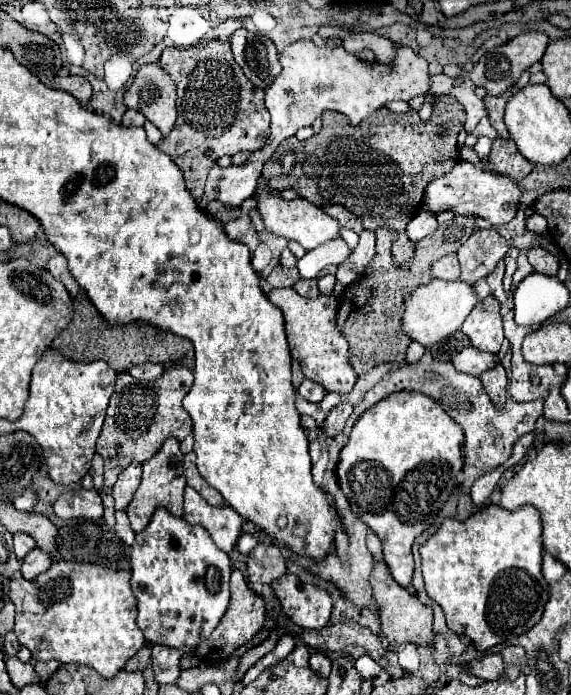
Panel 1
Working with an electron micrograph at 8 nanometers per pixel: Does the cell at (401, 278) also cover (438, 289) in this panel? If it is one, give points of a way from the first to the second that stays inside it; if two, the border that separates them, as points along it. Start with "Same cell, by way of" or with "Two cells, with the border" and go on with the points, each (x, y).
Two cells, with the border (412, 341), (402, 327), (406, 297), (409, 297), (410, 293), (413, 293), (414, 289), (419, 288), (419, 286), (429, 284), (434, 277)

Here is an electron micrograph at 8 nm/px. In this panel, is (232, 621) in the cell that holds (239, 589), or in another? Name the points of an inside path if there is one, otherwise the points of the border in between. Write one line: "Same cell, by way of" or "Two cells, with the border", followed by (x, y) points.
Same cell, by way of (239, 606)

